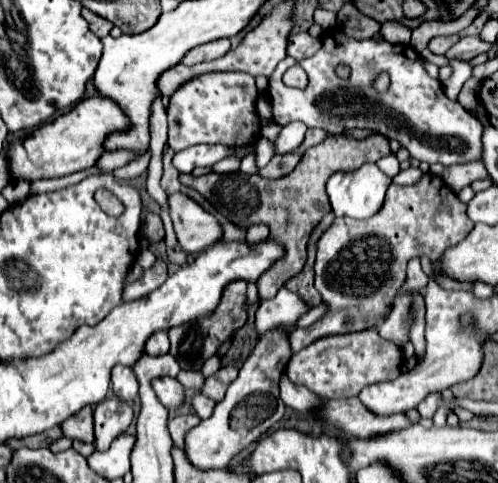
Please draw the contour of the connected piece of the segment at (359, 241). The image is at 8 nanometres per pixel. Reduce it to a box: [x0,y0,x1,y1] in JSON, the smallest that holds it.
[290,173,474,351]

